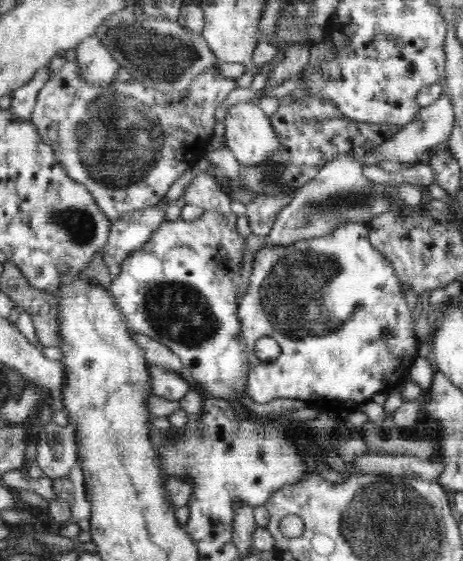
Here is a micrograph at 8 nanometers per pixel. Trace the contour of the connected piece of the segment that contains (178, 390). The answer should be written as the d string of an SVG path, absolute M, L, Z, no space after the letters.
M148 364L149 388L156 397L179 400L190 391L190 384L179 373Z

